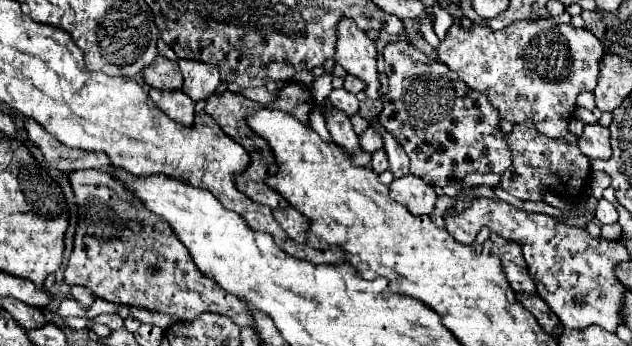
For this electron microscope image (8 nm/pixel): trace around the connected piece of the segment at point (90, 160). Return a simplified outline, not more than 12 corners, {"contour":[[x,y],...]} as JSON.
{"contour":[[26,118],[28,138],[46,162],[62,172],[106,170],[110,158],[102,152],[68,148]]}

